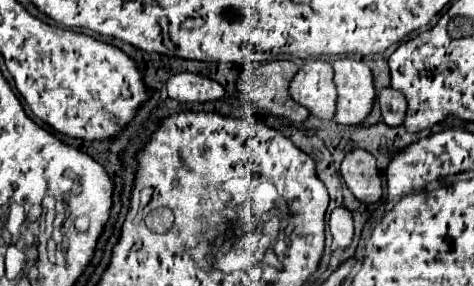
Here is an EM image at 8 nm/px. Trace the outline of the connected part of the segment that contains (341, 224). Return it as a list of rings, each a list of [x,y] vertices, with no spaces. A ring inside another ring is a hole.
[[[338,206],[330,214],[330,232],[334,236],[336,246],[346,248],[354,236],[354,226],[352,226],[352,212],[346,206]]]

